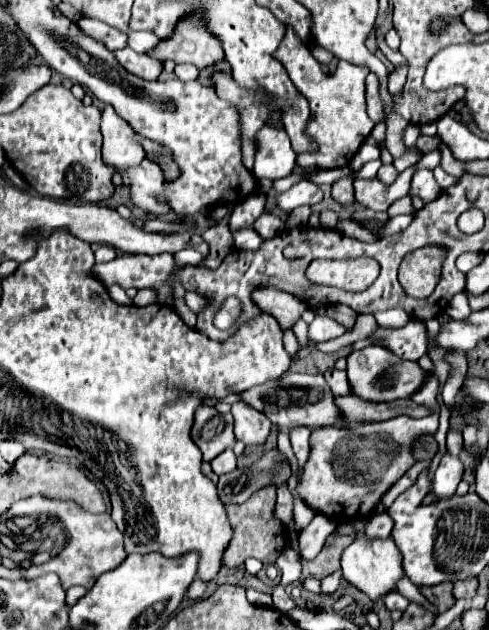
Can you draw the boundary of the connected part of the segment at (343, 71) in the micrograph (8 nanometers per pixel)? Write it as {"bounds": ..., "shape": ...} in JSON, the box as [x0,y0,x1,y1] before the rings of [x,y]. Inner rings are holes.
{"bounds":[276,25,376,171],"shape":[[[286,25],[286,35],[276,51],[276,59],[288,71],[294,87],[310,103],[310,121],[304,133],[318,145],[318,149],[312,153],[296,155],[296,165],[304,171],[314,167],[316,169],[346,167],[376,125],[374,121],[368,119],[364,101],[364,79],[370,73],[370,69],[366,65],[352,65],[348,61],[340,61],[338,69],[333,74],[326,75],[320,63],[310,55],[306,45],[298,39],[298,35],[294,35],[294,29],[290,25]]]}

